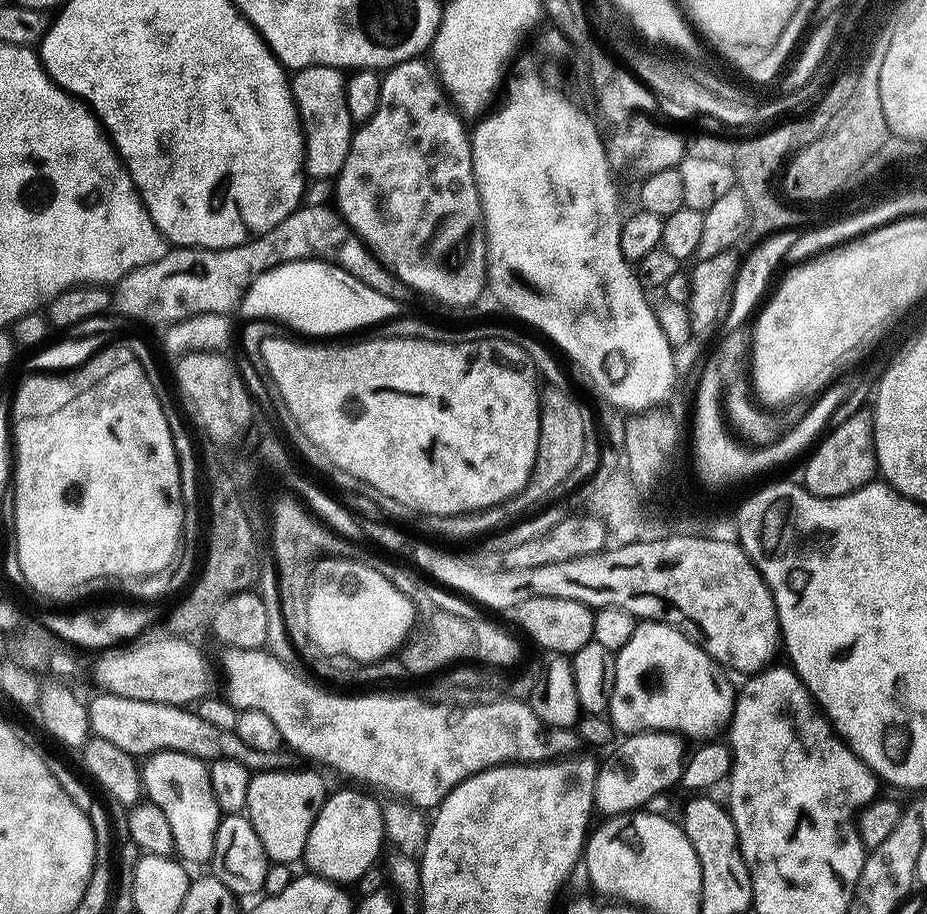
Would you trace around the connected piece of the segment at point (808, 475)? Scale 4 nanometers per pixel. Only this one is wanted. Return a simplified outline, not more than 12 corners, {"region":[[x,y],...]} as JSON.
{"region":[[871,415],[846,417],[811,449],[802,477],[815,496],[873,483]]}

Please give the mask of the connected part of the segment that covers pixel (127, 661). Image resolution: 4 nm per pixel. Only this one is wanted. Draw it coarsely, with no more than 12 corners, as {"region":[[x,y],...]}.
{"region":[[159,634],[99,653],[97,689],[192,706],[209,695],[190,640]]}

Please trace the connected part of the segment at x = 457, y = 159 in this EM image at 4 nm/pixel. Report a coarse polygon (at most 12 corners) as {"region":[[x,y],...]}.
{"region":[[423,59],[383,73],[334,204],[410,287],[486,288],[469,129]]}

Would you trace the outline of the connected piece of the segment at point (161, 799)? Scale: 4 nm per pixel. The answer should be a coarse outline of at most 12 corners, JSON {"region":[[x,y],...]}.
{"region":[[181,752],[142,764],[175,855],[207,865],[222,819],[208,764]]}

